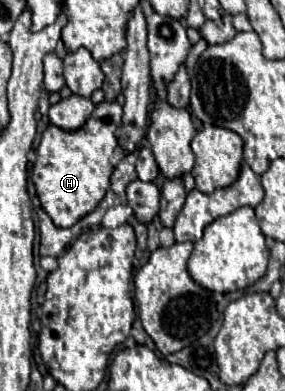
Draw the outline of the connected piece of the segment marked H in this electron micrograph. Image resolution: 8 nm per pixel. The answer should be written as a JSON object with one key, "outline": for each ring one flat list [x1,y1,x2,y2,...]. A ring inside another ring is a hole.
{"outline":[[117,102,97,104,85,126,79,130,63,130,53,124,43,132,41,142,35,150,35,166,31,180,35,184,41,206,51,216,55,226,69,228,89,214,105,196,109,178,113,172,111,156,117,148,117,128,121,126,123,108]]}

